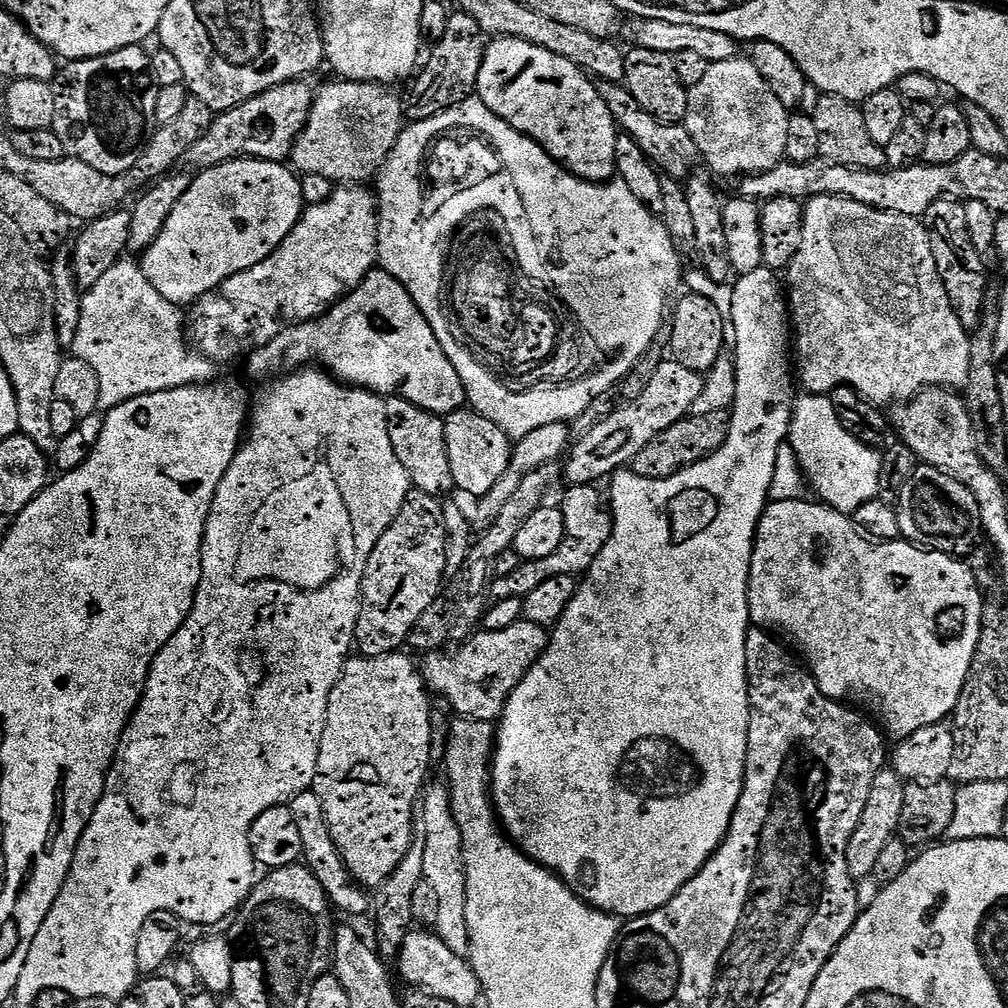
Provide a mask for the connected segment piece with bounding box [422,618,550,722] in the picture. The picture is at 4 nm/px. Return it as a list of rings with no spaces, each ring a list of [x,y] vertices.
[[[523,618],[514,622],[514,626],[506,626],[506,630],[477,632],[477,636],[466,641],[457,652],[427,653],[423,657],[422,677],[428,692],[433,697],[441,696],[456,711],[457,717],[496,722],[504,713],[508,695],[544,653],[550,636],[545,629]]]

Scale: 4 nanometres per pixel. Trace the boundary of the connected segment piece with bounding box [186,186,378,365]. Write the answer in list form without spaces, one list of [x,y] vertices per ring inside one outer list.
[[[364,186],[333,187],[328,200],[305,207],[298,223],[286,238],[282,238],[270,258],[262,258],[258,266],[250,266],[250,270],[226,278],[226,282],[192,301],[186,312],[186,336],[191,347],[217,365],[239,356],[247,357],[257,348],[266,347],[285,326],[304,324],[307,320],[325,316],[332,305],[355,290],[378,264],[377,198],[366,189]]]

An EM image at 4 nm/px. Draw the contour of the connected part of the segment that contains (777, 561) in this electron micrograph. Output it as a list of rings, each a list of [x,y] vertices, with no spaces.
[[[808,498],[777,499],[769,503],[760,515],[760,521],[756,527],[756,540],[752,543],[752,561],[748,575],[748,615],[751,623],[757,628],[763,628],[775,634],[785,645],[793,644],[800,651],[799,659],[806,665],[808,675],[824,697],[828,700],[859,706],[869,717],[876,716],[872,717],[875,723],[889,737],[892,735],[893,741],[905,740],[919,728],[947,721],[956,711],[956,704],[960,700],[972,659],[976,653],[976,645],[970,641],[982,627],[982,608],[976,605],[974,597],[968,596],[968,592],[975,590],[976,584],[978,588],[977,577],[975,580],[968,573],[968,568],[964,565],[967,563],[963,559],[918,548],[903,538],[891,542],[869,542],[845,513],[835,512],[823,502],[815,503],[811,504]]]

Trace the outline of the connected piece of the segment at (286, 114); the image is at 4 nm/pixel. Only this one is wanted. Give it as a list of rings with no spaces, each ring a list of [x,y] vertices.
[[[301,78],[292,80],[289,84],[279,84],[234,106],[229,112],[219,113],[211,126],[186,150],[182,159],[183,166],[196,168],[197,173],[202,173],[207,168],[231,160],[287,161],[312,109],[314,88],[311,88],[308,82]]]

